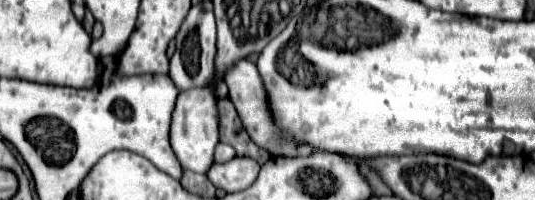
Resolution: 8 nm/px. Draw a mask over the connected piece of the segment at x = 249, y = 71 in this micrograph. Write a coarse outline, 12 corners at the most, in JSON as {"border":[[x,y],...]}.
{"border":[[240,59],[224,75],[252,141],[272,155],[310,155],[282,141],[254,63]]}

